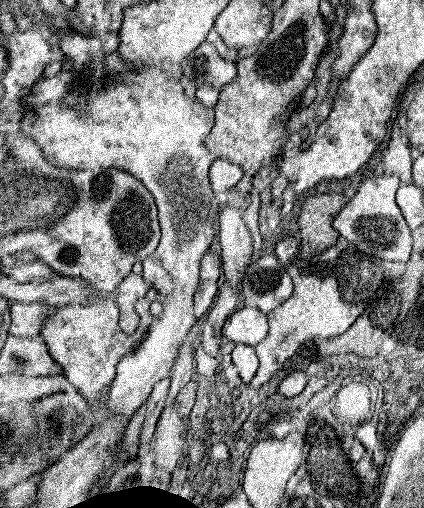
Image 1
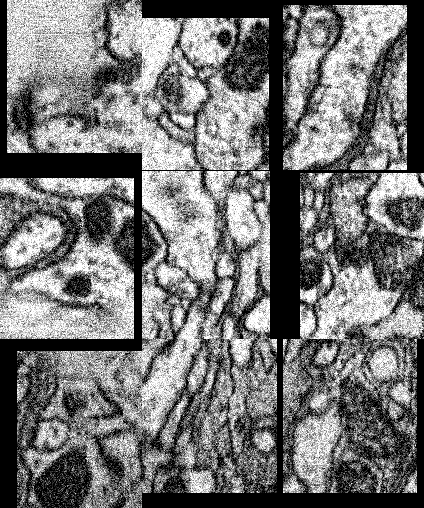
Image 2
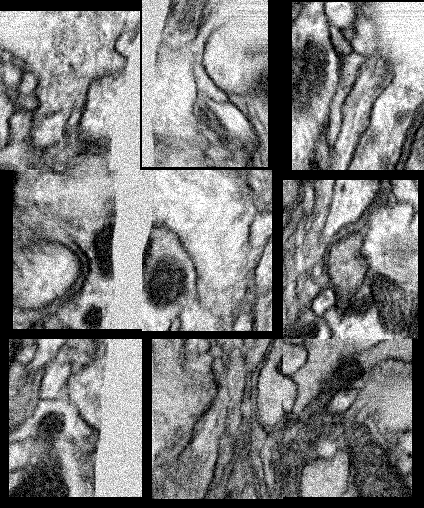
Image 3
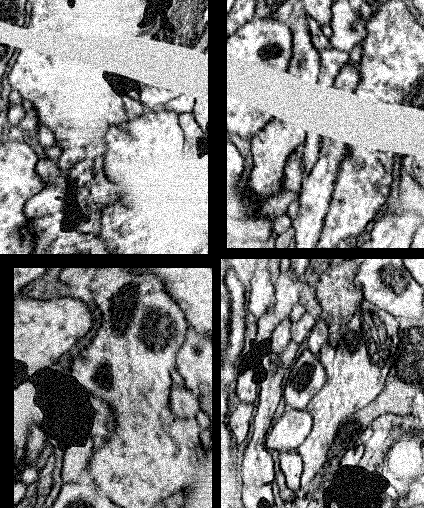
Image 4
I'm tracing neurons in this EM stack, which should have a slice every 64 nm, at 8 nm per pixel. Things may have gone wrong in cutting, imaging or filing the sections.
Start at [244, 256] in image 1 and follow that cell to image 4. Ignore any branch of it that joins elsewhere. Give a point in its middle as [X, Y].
[262, 294]

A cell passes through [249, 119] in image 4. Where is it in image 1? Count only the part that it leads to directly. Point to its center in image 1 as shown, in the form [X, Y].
[247, 22]

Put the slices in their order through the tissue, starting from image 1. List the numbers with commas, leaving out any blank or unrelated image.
1, 2, 3, 4

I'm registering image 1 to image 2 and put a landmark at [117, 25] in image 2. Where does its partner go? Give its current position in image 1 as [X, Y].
[131, 33]

